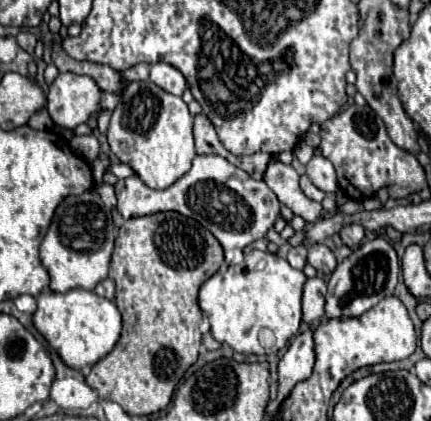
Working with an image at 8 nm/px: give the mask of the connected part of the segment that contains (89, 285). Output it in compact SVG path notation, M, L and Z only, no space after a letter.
M93 189L85 191L83 195L71 195L57 207L39 255L43 267L49 271L51 291L65 293L75 287L93 291L97 283L107 279L115 241L115 225L109 217L111 215L105 209L99 193Z

